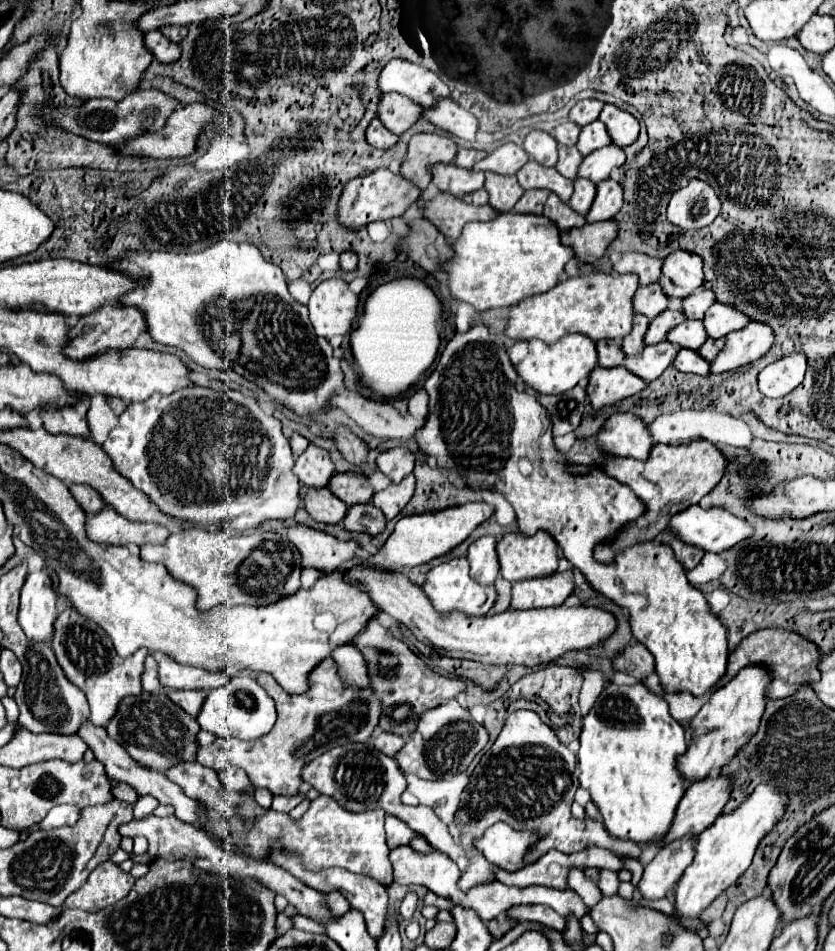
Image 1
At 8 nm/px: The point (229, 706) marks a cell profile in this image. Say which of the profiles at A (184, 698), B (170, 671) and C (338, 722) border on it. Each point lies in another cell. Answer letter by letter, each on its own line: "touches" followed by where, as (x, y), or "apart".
A: touches (202, 704)
B: touches (219, 686)
C: touches (267, 732)

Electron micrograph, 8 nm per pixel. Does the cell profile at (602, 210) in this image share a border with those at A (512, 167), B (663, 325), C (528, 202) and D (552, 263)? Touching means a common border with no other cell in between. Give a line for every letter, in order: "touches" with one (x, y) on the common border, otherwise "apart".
A: apart
B: apart
C: apart
D: apart

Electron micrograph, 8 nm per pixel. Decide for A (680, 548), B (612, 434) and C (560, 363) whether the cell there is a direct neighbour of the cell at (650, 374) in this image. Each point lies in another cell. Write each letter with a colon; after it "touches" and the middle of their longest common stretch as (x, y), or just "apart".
A: apart
B: apart
C: apart

